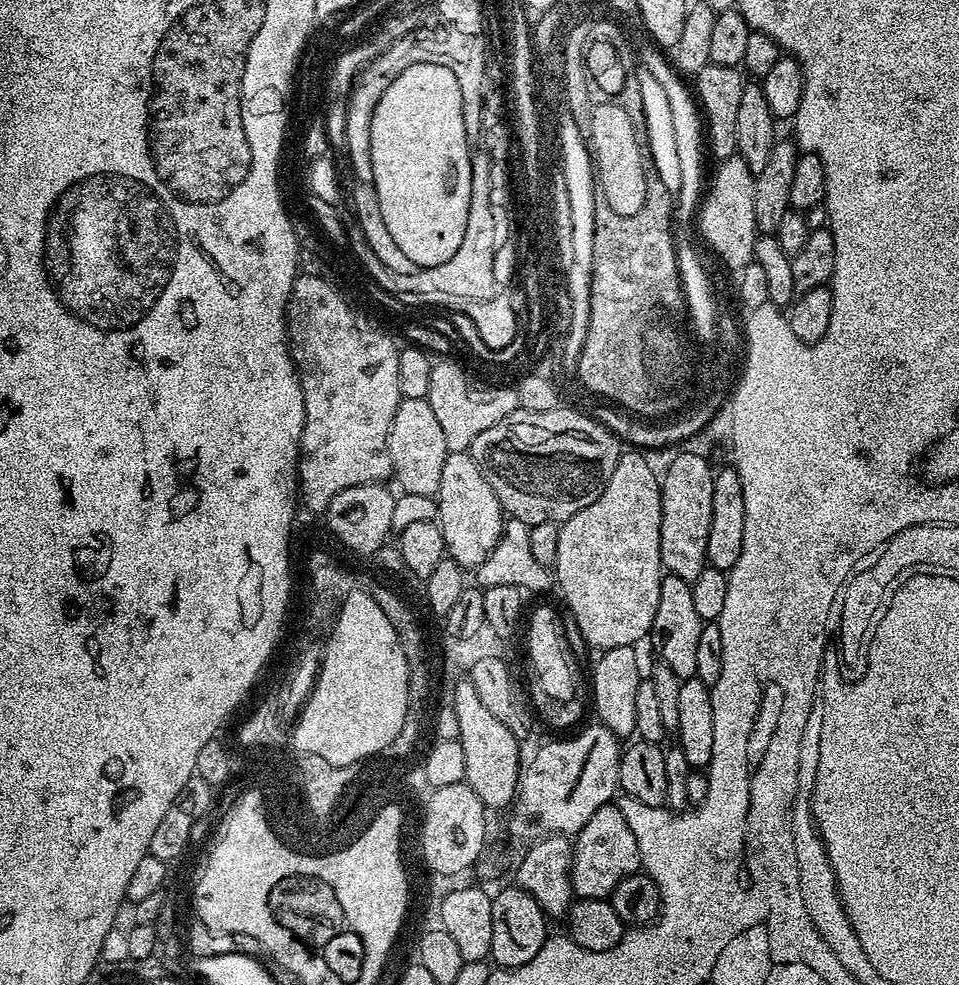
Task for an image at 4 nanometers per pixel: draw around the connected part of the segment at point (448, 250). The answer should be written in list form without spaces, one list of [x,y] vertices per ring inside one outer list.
[[[416,64],[409,68],[400,68],[398,76],[382,94],[382,98],[374,110],[373,121],[370,122],[370,159],[373,163],[373,178],[370,183],[376,188],[383,221],[386,222],[386,230],[390,230],[390,238],[394,238],[394,242],[398,242],[402,254],[406,254],[406,258],[410,258],[410,262],[414,262],[417,269],[436,267],[446,263],[448,259],[454,257],[458,246],[462,244],[471,204],[472,157],[469,155],[468,147],[470,147],[470,141],[466,134],[466,126],[462,122],[462,90],[458,86],[458,78],[454,78],[454,71],[438,64]]]

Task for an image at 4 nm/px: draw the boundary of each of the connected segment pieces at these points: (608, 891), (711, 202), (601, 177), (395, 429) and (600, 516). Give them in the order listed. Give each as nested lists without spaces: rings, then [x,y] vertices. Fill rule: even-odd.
[[[619,803],[602,806],[602,810],[598,810],[572,840],[573,893],[582,900],[608,900],[622,878],[641,871],[640,847],[636,838],[630,826],[626,826],[626,818],[622,818]]]
[[[728,156],[715,165],[716,173],[711,173],[706,195],[698,209],[698,232],[716,251],[716,256],[728,268],[739,270],[753,263],[755,242],[758,239],[756,215],[754,214],[755,175],[742,162],[740,156]]]
[[[615,102],[593,103],[587,135],[590,137],[590,148],[593,148],[591,151],[594,153],[598,192],[605,195],[612,210],[621,215],[638,214],[638,210],[642,210],[642,202],[646,202],[646,178],[641,162],[644,152],[643,149],[640,150],[640,141],[634,138],[630,114],[626,114],[626,110],[622,110],[622,106]]]
[[[401,399],[398,410],[394,414],[394,422],[390,422],[388,449],[392,476],[401,484],[401,489],[410,494],[435,497],[438,486],[442,482],[442,462],[446,462],[449,451],[438,417],[434,415],[434,410],[430,410],[427,400]]]
[[[624,450],[618,458],[618,466],[614,466],[614,474],[606,482],[602,494],[586,506],[586,510],[578,510],[569,520],[565,520],[560,525],[558,534],[558,558],[554,565],[554,580],[560,584],[560,592],[564,595],[564,600],[568,603],[568,608],[572,611],[572,616],[576,619],[576,628],[580,631],[580,636],[585,640],[588,648],[600,647],[602,649],[613,648],[614,646],[639,645],[639,640],[649,635],[654,622],[654,614],[658,610],[658,590],[660,589],[660,578],[662,575],[662,565],[660,562],[660,519],[662,518],[662,506],[660,505],[660,482],[661,477],[658,472],[648,465],[648,460],[643,451]]]

